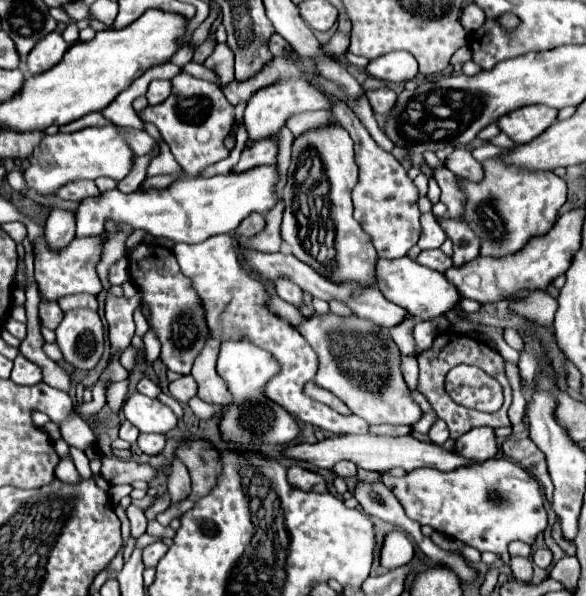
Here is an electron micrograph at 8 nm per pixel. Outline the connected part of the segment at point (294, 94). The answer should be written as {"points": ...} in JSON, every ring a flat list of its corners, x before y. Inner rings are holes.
{"points":[[284,78,276,84,264,86,264,88,256,90,252,94,252,98,248,100,246,112,244,112,244,122,246,122,246,128,248,128,248,136,252,140,264,140,268,136,272,136,274,132,278,132,278,128,284,126,288,116,292,116,296,112,306,112,306,110,330,110,328,98,320,96,320,92,312,84,308,84,306,80]]}

